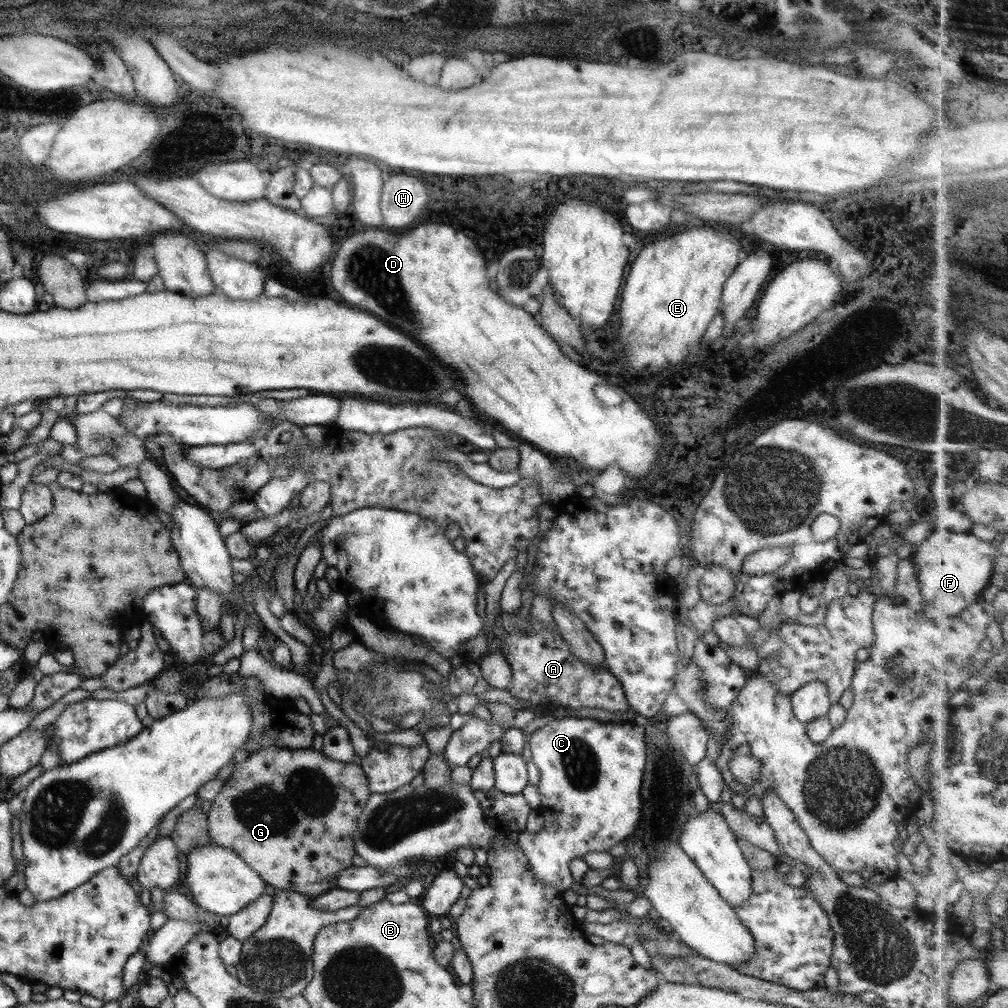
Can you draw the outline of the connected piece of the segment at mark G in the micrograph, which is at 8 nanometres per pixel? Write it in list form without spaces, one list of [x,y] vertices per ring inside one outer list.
[[[270,745],[244,758],[225,780],[206,813],[211,840],[238,853],[275,889],[298,891],[314,899],[336,888],[338,873],[352,866],[351,859],[356,854],[352,835],[371,795],[364,769],[353,762],[330,759],[312,748],[290,750]]]

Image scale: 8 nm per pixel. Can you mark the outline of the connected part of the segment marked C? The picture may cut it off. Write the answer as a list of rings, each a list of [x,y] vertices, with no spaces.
[[[567,717],[562,720],[552,720],[548,722],[546,726],[540,728],[538,731],[531,735],[530,750],[532,750],[531,760],[536,763],[540,773],[540,782],[537,784],[537,791],[540,794],[540,810],[542,816],[544,816],[544,826],[542,830],[536,832],[536,835],[528,835],[527,833],[521,835],[518,838],[519,848],[526,854],[529,870],[536,876],[536,880],[556,888],[560,892],[564,892],[566,888],[572,888],[574,881],[572,879],[572,873],[570,873],[569,864],[576,858],[583,858],[588,852],[594,851],[606,851],[608,852],[611,846],[622,842],[626,836],[630,836],[634,830],[636,830],[636,824],[638,824],[638,818],[640,818],[640,806],[642,806],[641,786],[644,778],[644,769],[646,766],[646,743],[644,742],[645,728],[644,723],[639,722],[632,724],[632,722],[601,722],[590,718],[577,718]]]

